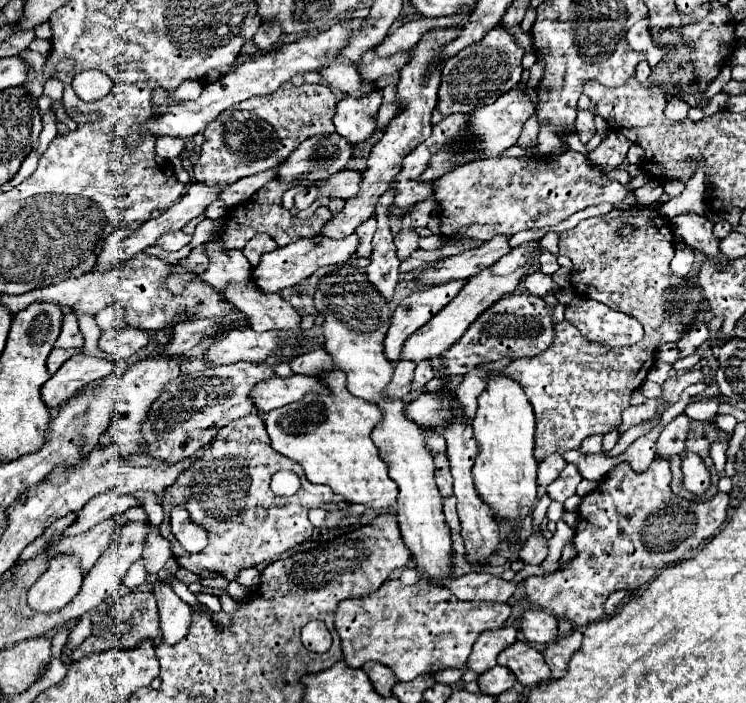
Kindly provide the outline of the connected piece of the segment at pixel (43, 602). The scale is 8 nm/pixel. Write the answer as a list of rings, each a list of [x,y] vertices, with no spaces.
[[[57,554],[49,562],[49,570],[31,586],[27,602],[35,612],[61,610],[81,590],[83,572],[77,556]]]

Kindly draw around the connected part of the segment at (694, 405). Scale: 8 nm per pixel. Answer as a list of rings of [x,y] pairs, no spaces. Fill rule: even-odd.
[[[719,396],[717,400],[711,400],[711,402],[691,402],[687,408],[685,408],[685,414],[693,420],[709,420],[713,416],[717,416],[717,408],[719,404],[723,402],[729,402],[729,398],[725,396]]]

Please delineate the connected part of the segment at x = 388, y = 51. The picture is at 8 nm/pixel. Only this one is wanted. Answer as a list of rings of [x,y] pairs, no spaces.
[[[465,6],[465,10],[459,10],[453,16],[441,16],[441,18],[417,18],[411,20],[399,28],[395,28],[389,36],[383,38],[383,42],[377,46],[377,56],[381,58],[389,58],[397,52],[411,52],[419,40],[423,38],[425,32],[429,30],[437,30],[437,28],[455,28],[461,26],[461,22],[467,18],[469,6]]]

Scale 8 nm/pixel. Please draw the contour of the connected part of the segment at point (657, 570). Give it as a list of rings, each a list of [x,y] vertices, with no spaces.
[[[657,456],[643,474],[637,474],[627,462],[617,464],[601,480],[599,490],[587,494],[579,506],[579,522],[573,538],[573,544],[579,550],[577,558],[567,568],[555,574],[529,576],[525,580],[527,598],[541,608],[549,608],[549,612],[553,612],[557,618],[567,618],[579,626],[585,626],[605,616],[603,604],[609,598],[609,594],[613,594],[615,590],[635,590],[647,584],[649,580],[659,576],[663,568],[681,560],[685,552],[699,548],[705,540],[713,538],[727,518],[729,496],[719,492],[709,502],[689,502],[673,498],[669,482],[671,482],[671,470],[667,460],[661,456]]]

